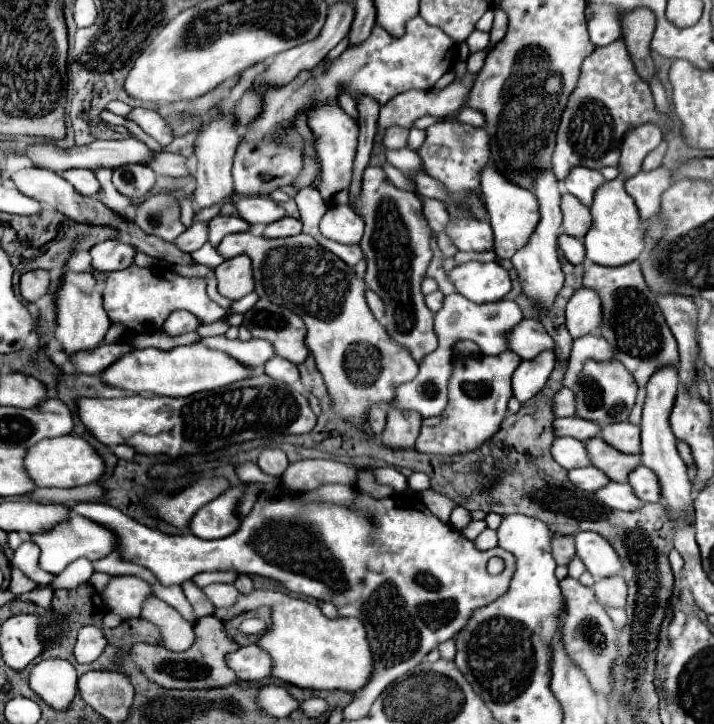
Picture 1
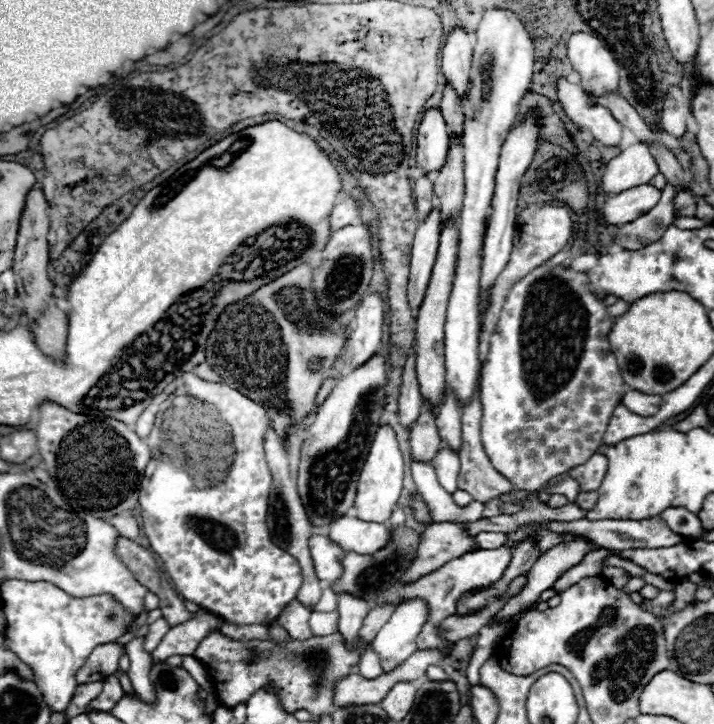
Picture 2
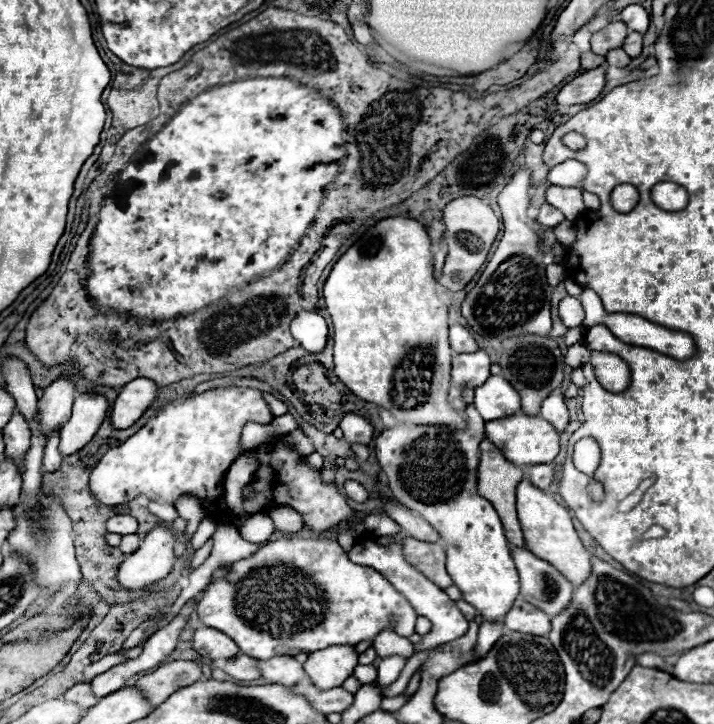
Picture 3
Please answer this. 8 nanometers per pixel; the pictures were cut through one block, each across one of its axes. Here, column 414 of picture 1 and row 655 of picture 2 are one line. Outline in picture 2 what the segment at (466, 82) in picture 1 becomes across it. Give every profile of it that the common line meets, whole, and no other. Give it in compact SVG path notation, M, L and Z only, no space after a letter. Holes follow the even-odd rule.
M114 642L96 646L94 652L84 662L84 668L80 668L76 672L76 682L78 684L96 682L96 680L102 680L102 678L114 674L116 668L118 668L118 660L124 652L126 652L124 646L118 646Z

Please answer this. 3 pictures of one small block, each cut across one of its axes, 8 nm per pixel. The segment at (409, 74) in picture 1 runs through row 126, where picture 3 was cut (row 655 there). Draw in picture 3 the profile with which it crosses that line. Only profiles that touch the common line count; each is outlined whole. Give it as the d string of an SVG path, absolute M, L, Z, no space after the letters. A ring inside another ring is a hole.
M314 536L314 538L308 538L308 540L300 540L300 538L280 538L280 540L274 540L274 542L268 542L264 544L254 556L250 558L244 558L244 560L238 560L232 564L232 570L228 572L228 576L224 580L218 580L214 584L208 586L208 590L204 592L204 596L200 598L198 606L196 606L196 612L200 616L200 620L204 622L204 626L212 626L224 634L228 634L238 646L240 646L240 652L242 654L248 654L250 658L256 658L256 660L268 660L268 658L274 658L274 656L296 656L300 652L316 652L316 650L324 650L328 646L340 646L340 644L352 644L356 646L358 642L362 640L372 640L380 630L384 628L392 628L396 634L400 636L410 636L414 634L414 622L418 618L418 614L414 612L414 608L408 604L408 600L394 590L394 586L382 576L378 574L374 568L356 568L358 564L350 562L348 560L348 554L338 546L338 542L334 540L328 540L328 538L322 538L322 536Z

